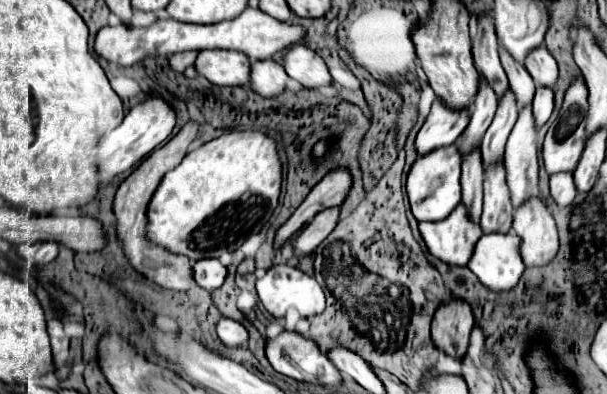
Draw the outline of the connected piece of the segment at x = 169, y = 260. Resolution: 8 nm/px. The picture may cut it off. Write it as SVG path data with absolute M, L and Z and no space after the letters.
M191 119L187 125L183 125L183 129L171 141L167 141L163 147L159 147L151 155L147 155L143 159L143 163L121 183L121 187L117 189L117 195L115 195L117 233L119 233L123 251L129 257L131 265L139 273L143 273L147 279L151 279L153 283L157 283L165 289L175 289L175 291L185 291L195 285L193 283L193 267L191 267L189 259L185 259L185 255L173 255L171 251L165 251L163 247L157 247L155 243L149 243L149 239L145 239L145 227L149 223L145 219L145 207L149 205L153 191L157 191L163 175L181 163L181 159L189 151L189 145L197 139L197 135L199 135L199 123L195 119Z

